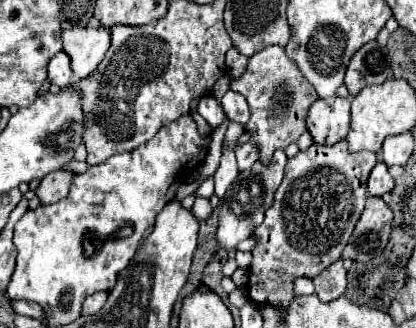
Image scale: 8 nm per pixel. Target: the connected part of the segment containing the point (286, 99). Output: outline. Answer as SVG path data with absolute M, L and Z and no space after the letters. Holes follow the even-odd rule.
M269 45L251 55L247 69L241 77L231 77L229 89L241 93L247 99L251 107L251 119L245 129L249 131L251 141L261 149L259 159L267 163L277 149L285 149L287 145L295 143L307 131L305 117L309 107L317 101L317 93L313 85L305 77L301 77L301 71L297 71L297 65L291 63L283 47ZM247 69L253 71L247 75Z

